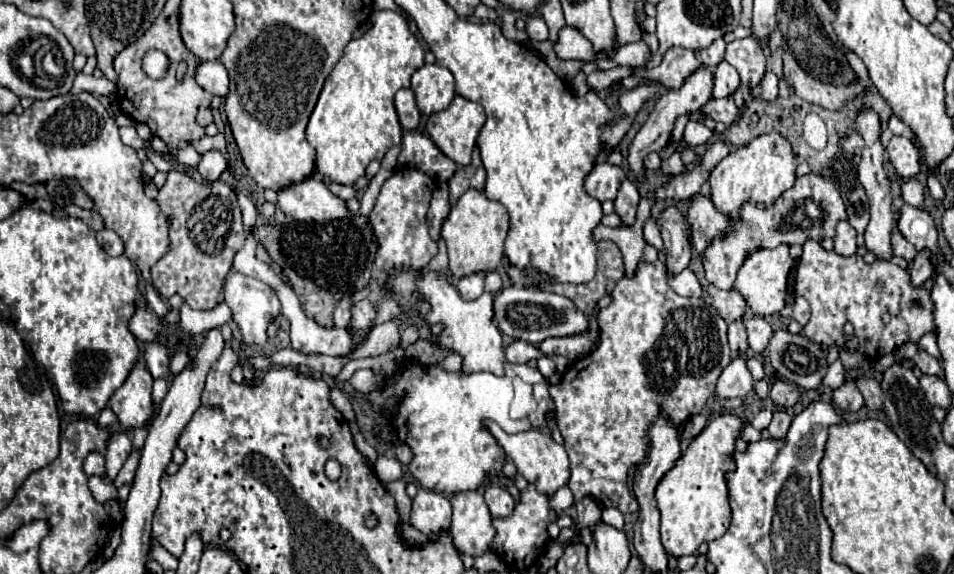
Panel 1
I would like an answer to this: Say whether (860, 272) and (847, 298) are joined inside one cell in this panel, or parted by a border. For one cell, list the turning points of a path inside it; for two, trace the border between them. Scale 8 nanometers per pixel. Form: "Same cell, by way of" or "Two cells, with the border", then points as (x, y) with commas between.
Same cell, by way of (850, 285)

